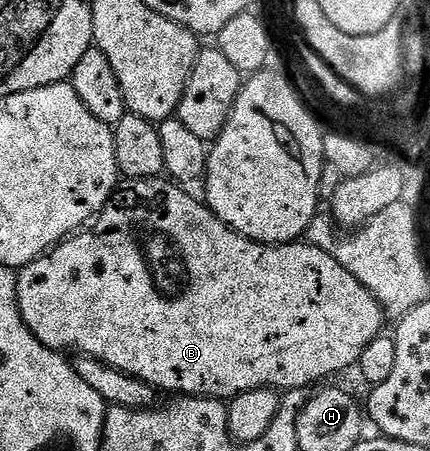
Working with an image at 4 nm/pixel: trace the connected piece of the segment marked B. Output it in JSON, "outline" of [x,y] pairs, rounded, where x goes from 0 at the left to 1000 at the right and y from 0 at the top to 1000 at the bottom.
{"outline":[[[379,392],[291,401],[202,508],[149,530],[140,543],[121,548],[109,563],[81,572],[67,590],[44,601],[37,621],[42,683],[51,692],[60,727],[70,727],[86,754],[116,776],[179,776],[179,787],[223,794],[263,820],[281,820],[305,838],[349,851],[365,867],[393,865],[393,876],[449,882],[537,887],[584,865],[707,865],[716,856],[744,851],[733,847],[744,847],[751,838],[772,838],[816,812],[821,818],[835,805],[842,780],[851,780],[851,763],[886,747],[891,732],[884,729],[898,716],[898,698],[884,681],[884,667],[842,630],[833,630],[833,621],[823,621],[823,612],[805,603],[795,585],[786,585],[772,557],[728,545],[714,532],[667,537],[660,545],[584,537],[572,523],[537,510],[516,488],[507,488],[502,472],[463,437],[444,439],[428,421],[435,419],[426,410]]]}

